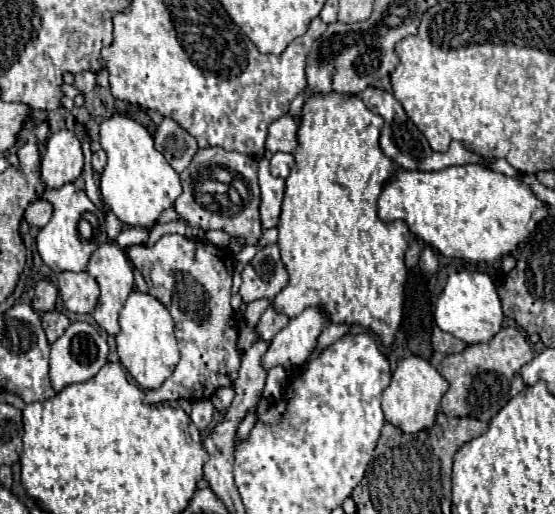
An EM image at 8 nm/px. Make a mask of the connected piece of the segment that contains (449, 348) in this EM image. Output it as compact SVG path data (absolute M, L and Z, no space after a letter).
M434 328L434 334L432 334L432 346L436 352L442 352L442 354L456 354L456 352L462 352L468 344L454 338L452 334L446 334L442 332L440 328Z

